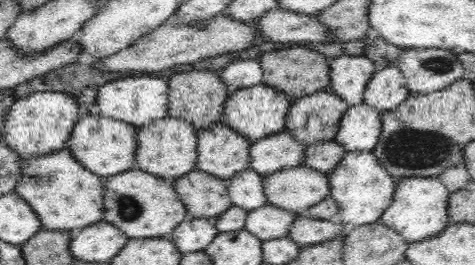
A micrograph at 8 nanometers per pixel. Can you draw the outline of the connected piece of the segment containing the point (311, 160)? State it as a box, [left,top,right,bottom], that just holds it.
[302,140,346,173]

